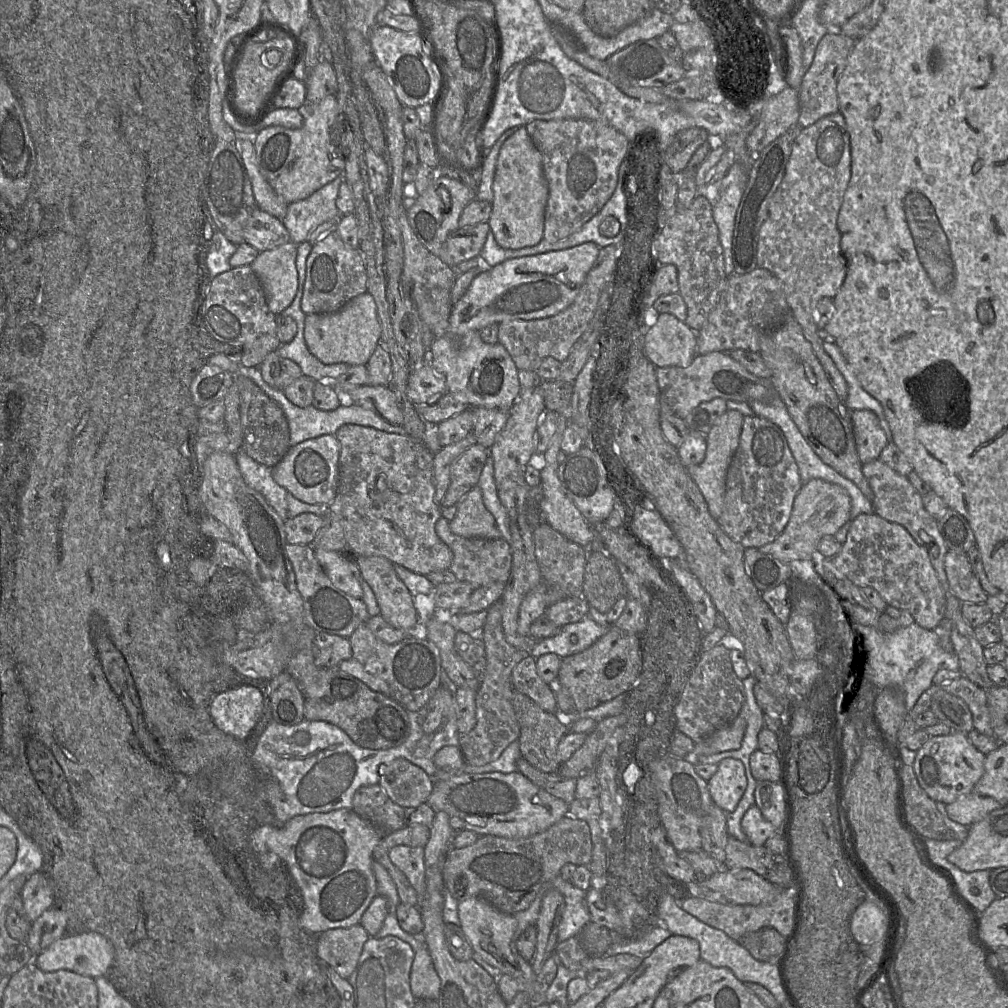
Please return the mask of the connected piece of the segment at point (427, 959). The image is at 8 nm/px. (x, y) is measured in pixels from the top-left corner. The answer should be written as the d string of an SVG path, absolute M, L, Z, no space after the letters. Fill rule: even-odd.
M426 946L415 952L410 972L410 987L416 1000L438 999L440 977Z

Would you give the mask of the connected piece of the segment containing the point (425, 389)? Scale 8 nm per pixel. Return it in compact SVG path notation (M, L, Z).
M425 360L419 368L414 368L408 379L407 396L416 405L430 404L448 392L445 379L438 375L428 360Z

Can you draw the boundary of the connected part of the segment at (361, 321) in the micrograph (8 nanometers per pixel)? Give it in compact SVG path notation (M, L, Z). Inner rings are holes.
M364 292L348 301L340 310L326 314L307 314L304 339L309 351L324 364L367 365L382 341L381 324L374 297Z

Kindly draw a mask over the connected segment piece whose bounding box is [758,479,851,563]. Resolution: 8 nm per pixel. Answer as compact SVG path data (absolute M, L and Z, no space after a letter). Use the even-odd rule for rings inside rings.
M812 479L797 493L789 521L783 532L772 542L759 547L759 551L776 559L791 563L798 560L817 560L817 545L827 535L834 535L850 518L851 499L847 491L837 484Z

